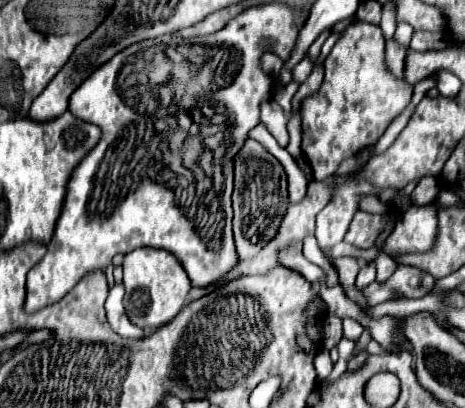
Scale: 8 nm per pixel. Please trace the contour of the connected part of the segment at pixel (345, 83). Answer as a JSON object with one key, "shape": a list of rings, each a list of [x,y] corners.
{"shape":[[[368,22],[346,26],[324,60],[326,74],[318,94],[302,101],[302,152],[306,160],[310,160],[316,180],[332,176],[342,160],[354,156],[364,146],[374,144],[390,122],[410,104],[412,84],[390,72],[384,46],[380,26]]]}

